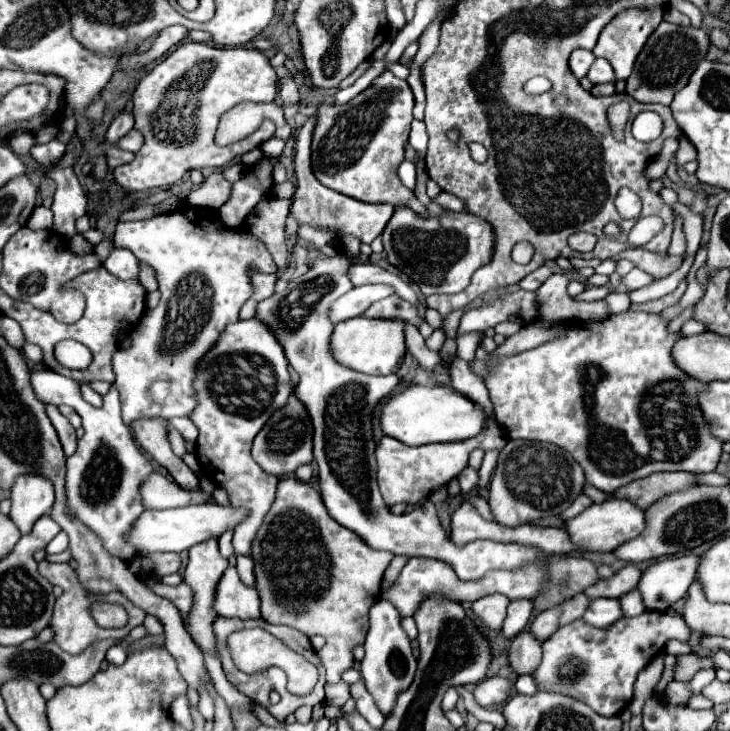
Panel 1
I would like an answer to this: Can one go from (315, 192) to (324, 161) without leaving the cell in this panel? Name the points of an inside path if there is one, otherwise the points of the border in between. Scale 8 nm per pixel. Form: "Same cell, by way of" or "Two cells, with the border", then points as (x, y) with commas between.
Two cells, with the border (317, 123), (312, 140), (312, 168), (315, 177), (325, 187), (330, 187), (333, 191), (338, 191), (355, 199)

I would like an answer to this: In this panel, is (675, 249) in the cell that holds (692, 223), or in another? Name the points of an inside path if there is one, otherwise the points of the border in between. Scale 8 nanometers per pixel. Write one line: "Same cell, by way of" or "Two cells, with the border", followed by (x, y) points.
Two cells, with the border (677, 215), (680, 215), (683, 220), (683, 231), (686, 235), (686, 252)

